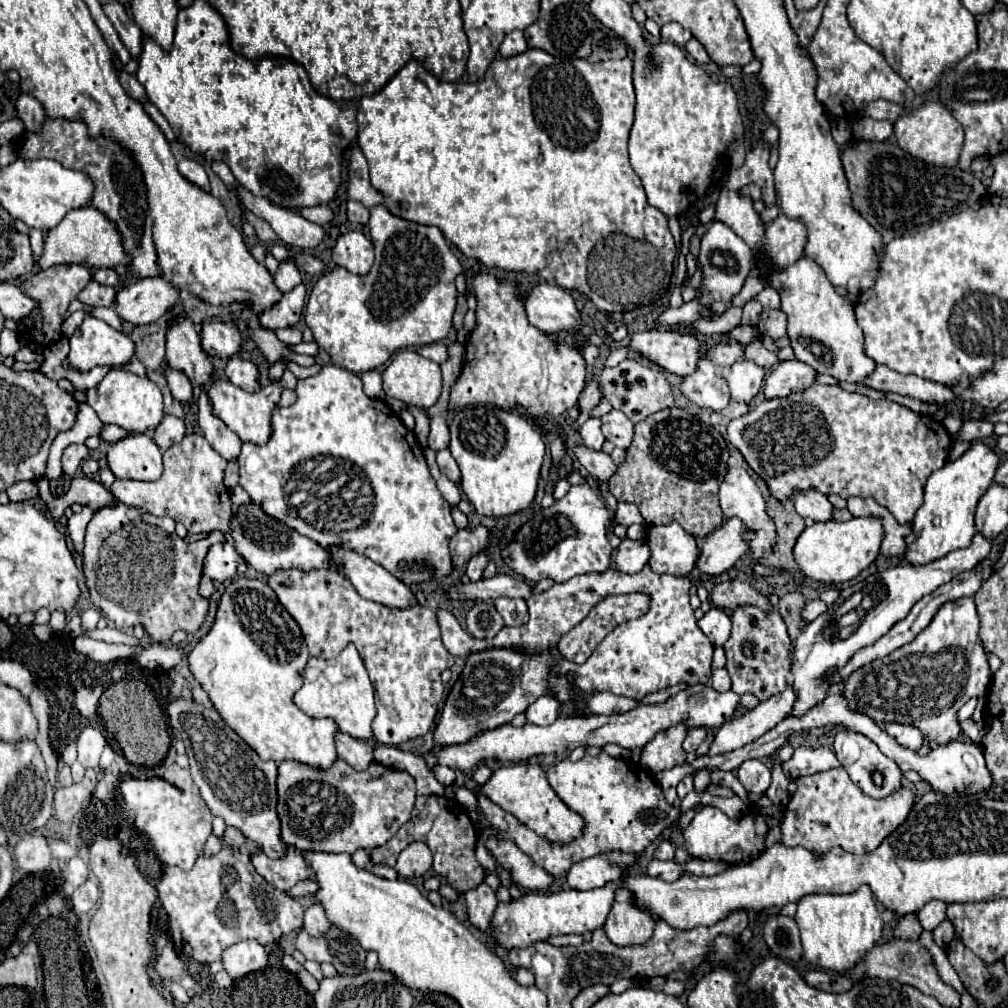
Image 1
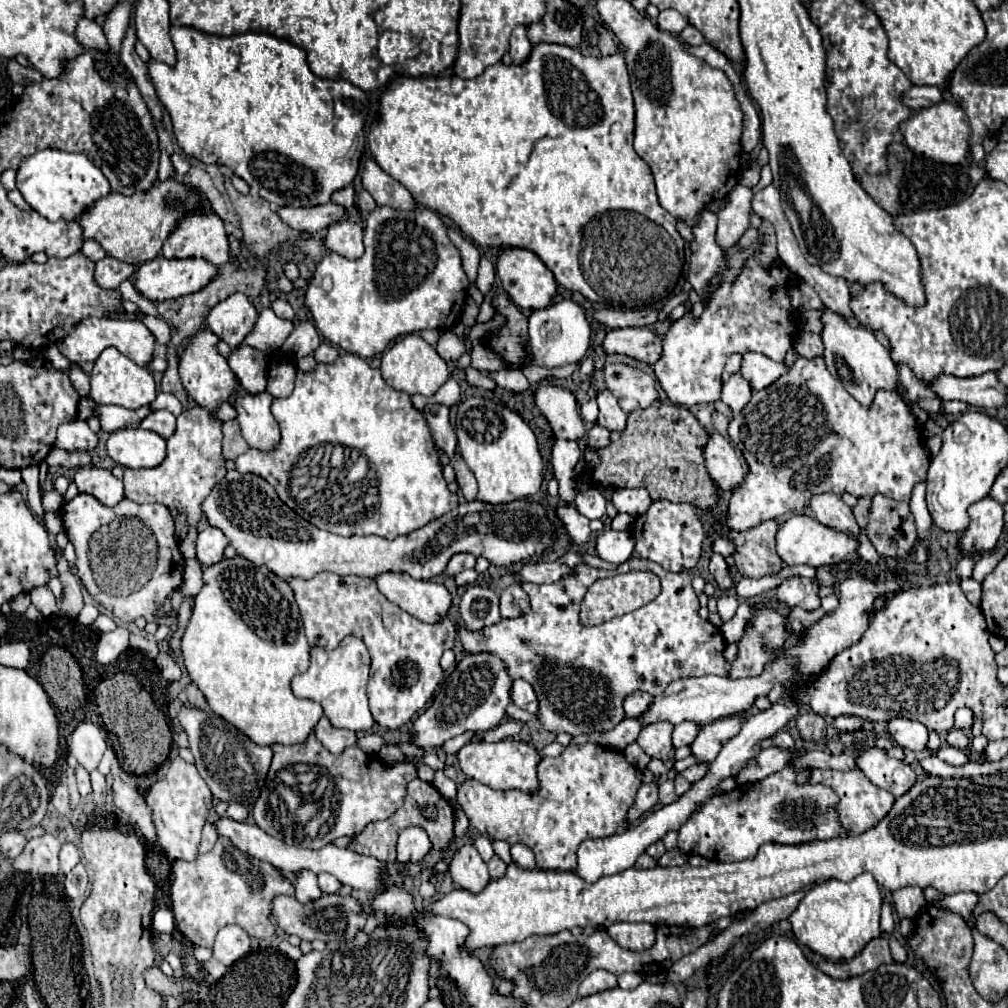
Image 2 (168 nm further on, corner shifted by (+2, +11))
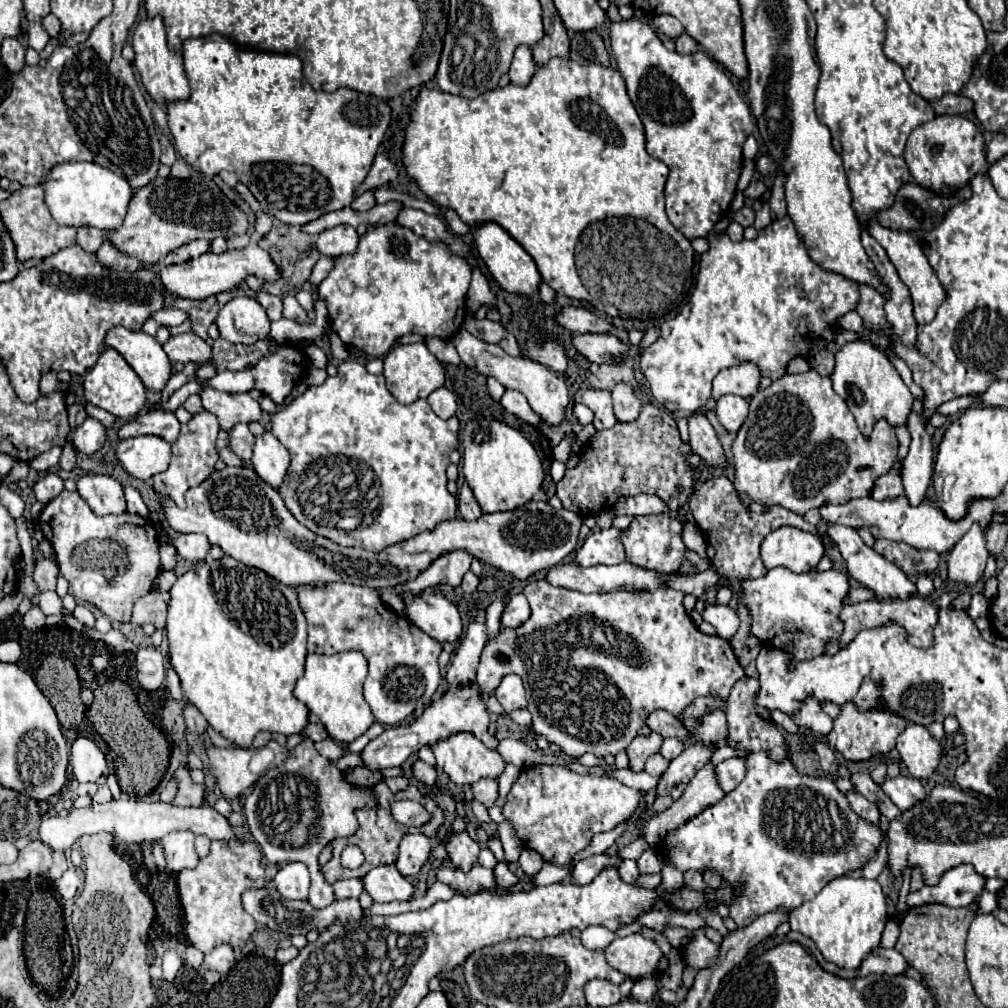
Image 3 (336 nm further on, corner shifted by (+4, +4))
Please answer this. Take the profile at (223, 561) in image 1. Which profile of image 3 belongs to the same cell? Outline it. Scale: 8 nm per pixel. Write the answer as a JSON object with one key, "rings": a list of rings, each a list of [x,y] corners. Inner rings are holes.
{"rings":[[[180,534],[174,542],[178,554],[188,562],[200,562],[206,558],[210,542],[206,536],[200,534]]]}

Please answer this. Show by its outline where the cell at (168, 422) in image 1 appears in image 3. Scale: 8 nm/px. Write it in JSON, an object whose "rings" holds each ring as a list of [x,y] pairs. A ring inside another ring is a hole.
{"rings":[[[148,410],[140,416],[136,416],[130,422],[124,422],[118,430],[118,438],[134,438],[134,436],[144,436],[144,434],[154,434],[170,444],[178,438],[180,434],[180,422],[174,414],[168,414],[164,410]]]}

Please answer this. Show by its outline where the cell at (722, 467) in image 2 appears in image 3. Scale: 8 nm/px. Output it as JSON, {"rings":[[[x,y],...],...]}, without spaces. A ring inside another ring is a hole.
{"rings":[[[694,412],[688,416],[688,430],[690,430],[690,444],[692,450],[704,458],[708,464],[714,466],[726,466],[726,456],[722,452],[720,440],[712,428],[712,424],[708,422],[706,414]]]}

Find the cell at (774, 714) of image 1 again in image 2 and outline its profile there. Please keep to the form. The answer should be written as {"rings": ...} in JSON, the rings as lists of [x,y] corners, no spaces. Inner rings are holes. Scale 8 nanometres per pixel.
{"rings":[[[730,715],[724,719],[718,719],[714,723],[702,725],[696,741],[692,743],[692,753],[700,757],[704,763],[714,761],[714,757],[720,753],[722,745],[730,741],[730,737],[738,735],[738,729],[742,729],[746,717],[742,715]]]}

